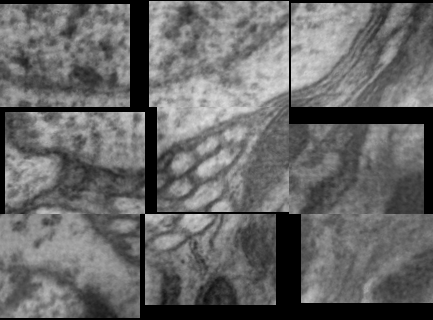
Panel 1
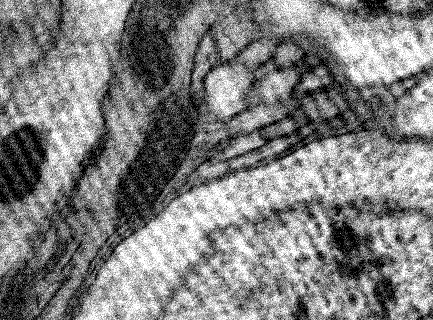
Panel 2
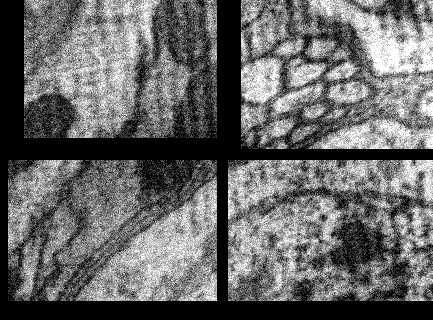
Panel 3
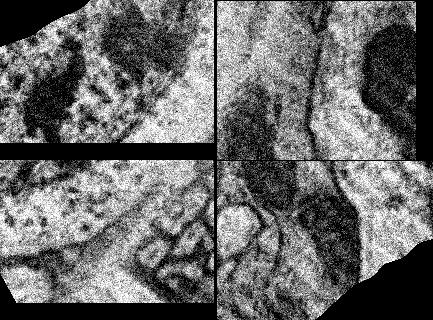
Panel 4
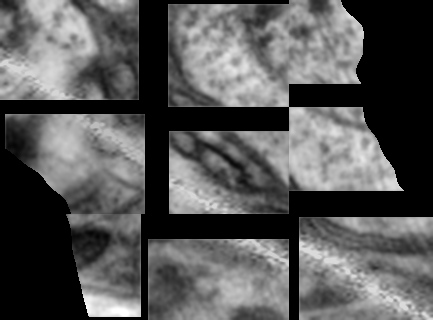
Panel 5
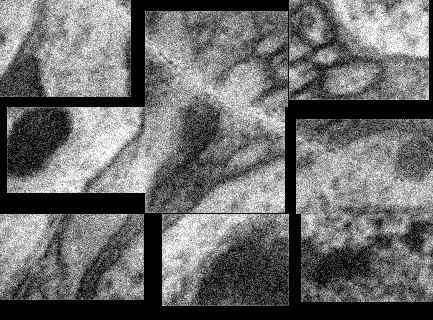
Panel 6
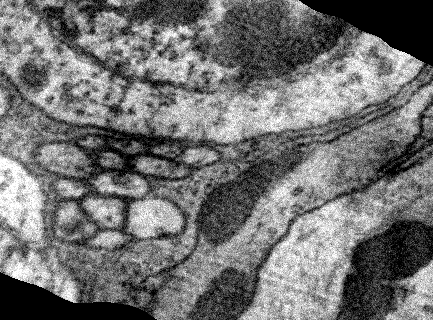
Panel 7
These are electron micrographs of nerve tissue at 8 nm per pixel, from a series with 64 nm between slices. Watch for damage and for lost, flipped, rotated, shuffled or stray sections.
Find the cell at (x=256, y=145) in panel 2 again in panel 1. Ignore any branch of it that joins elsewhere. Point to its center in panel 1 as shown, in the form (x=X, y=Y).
(x=211, y=165)

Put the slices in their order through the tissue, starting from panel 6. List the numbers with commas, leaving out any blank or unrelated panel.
6, 7, 4, 3, 2, 5, 1

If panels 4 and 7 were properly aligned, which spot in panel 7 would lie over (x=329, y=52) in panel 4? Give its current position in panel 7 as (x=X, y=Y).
(x=372, y=194)

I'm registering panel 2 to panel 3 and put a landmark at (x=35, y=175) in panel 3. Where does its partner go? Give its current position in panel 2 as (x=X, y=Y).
(x=37, y=200)

